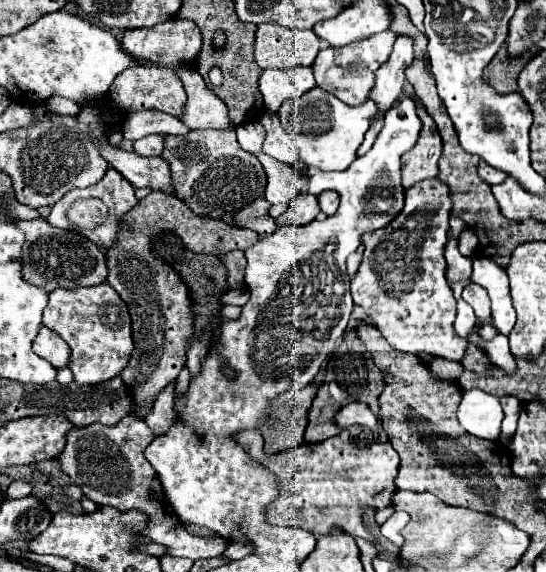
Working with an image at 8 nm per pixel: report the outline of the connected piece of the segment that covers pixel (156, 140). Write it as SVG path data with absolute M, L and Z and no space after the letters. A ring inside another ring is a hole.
M147 135L133 143L133 151L141 157L157 157L163 151L163 135Z

